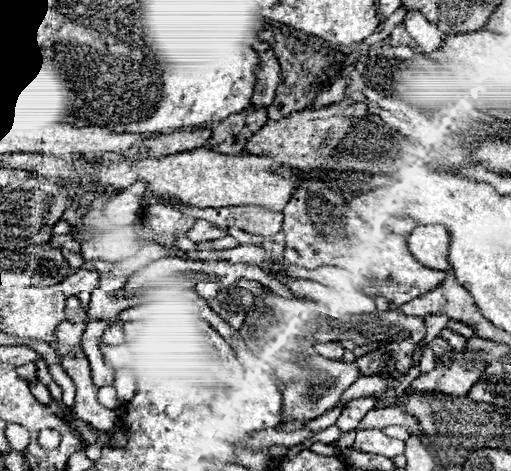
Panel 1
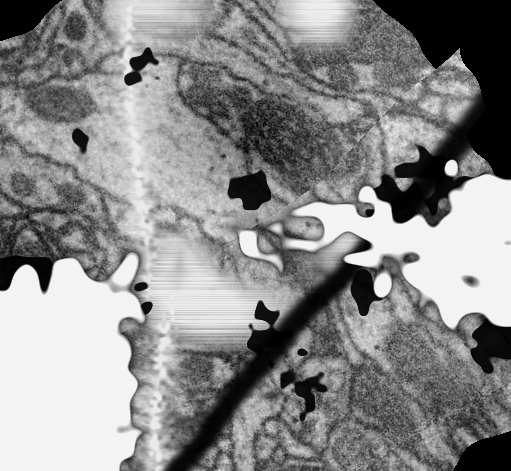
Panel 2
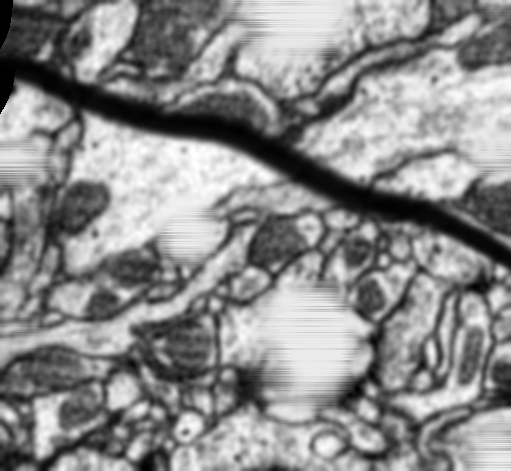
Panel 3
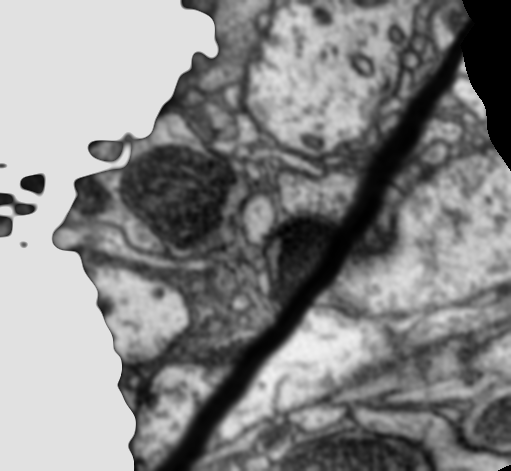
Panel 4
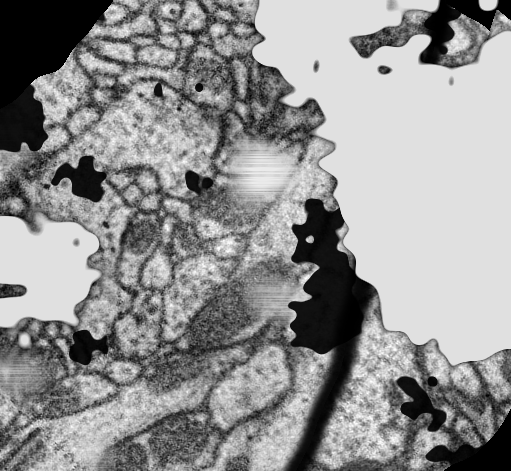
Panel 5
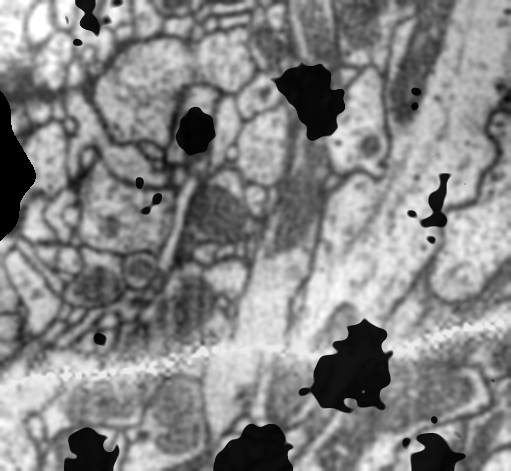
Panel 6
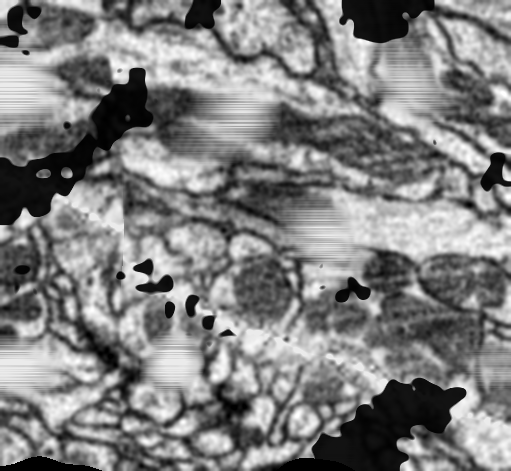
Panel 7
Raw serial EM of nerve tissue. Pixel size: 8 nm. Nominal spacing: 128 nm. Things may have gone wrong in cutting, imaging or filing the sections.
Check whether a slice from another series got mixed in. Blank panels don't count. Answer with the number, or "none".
4

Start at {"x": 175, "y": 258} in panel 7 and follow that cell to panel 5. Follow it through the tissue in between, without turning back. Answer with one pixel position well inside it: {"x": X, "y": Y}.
{"x": 137, "y": 333}

